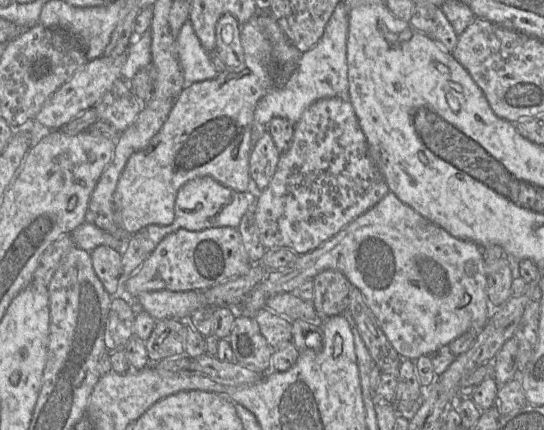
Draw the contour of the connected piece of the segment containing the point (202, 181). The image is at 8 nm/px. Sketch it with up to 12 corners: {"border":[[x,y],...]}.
{"border":[[211,177],[177,192],[173,222],[140,229],[151,253],[179,229],[237,228],[259,192],[236,192]]}

